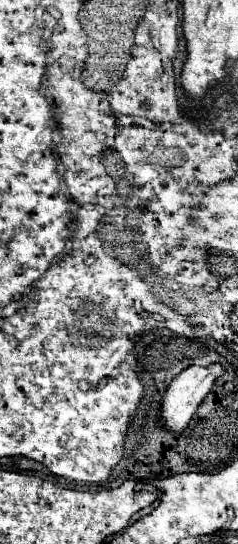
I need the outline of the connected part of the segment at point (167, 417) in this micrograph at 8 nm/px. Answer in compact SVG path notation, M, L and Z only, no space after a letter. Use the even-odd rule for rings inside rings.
M188 367L170 383L162 403L162 423L180 433L196 413L202 399L208 395L214 383L212 367Z

